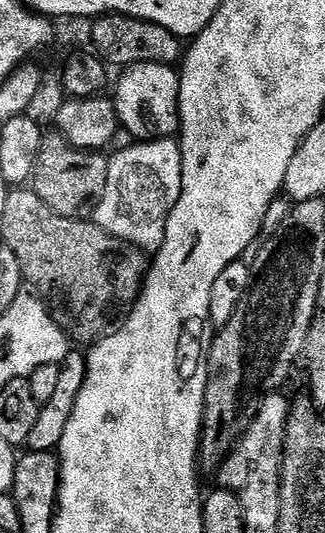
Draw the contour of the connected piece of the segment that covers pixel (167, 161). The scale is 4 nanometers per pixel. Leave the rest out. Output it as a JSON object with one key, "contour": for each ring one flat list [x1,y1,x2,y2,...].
{"contour":[[174,138,135,141,130,145,132,147,110,156,109,181,93,219,102,231,124,243,158,249,165,237,167,215,181,197,181,149]]}

